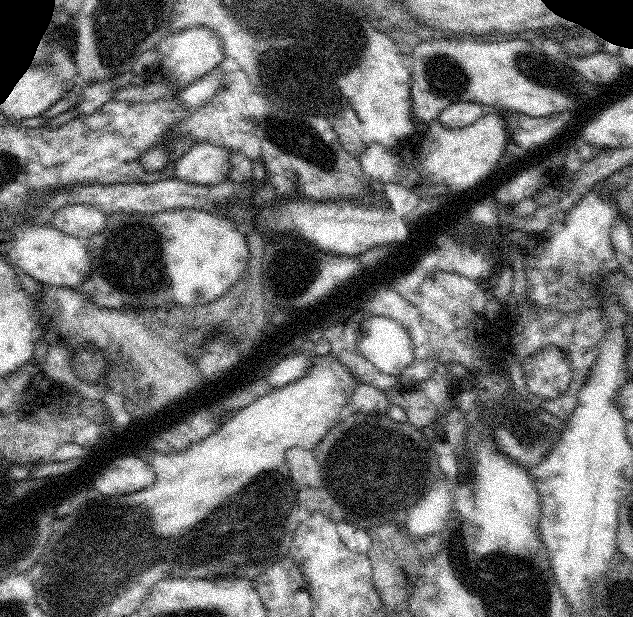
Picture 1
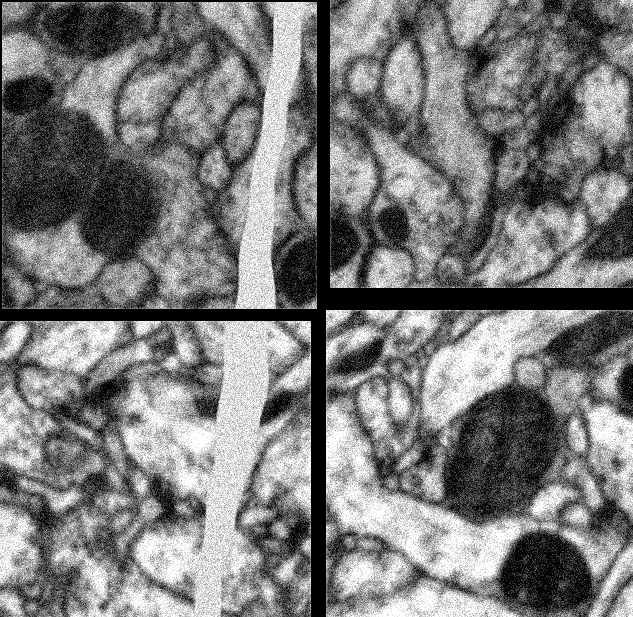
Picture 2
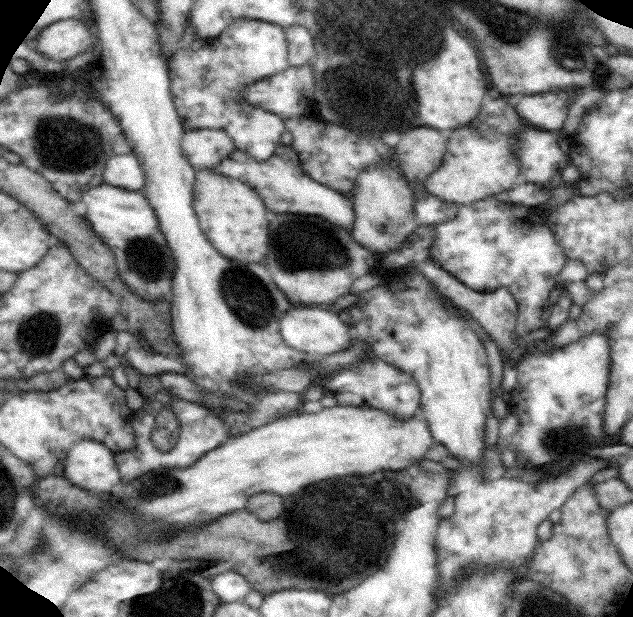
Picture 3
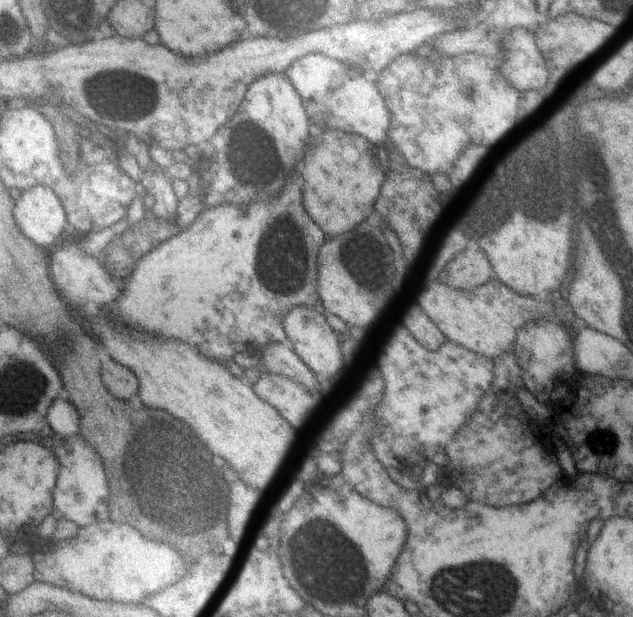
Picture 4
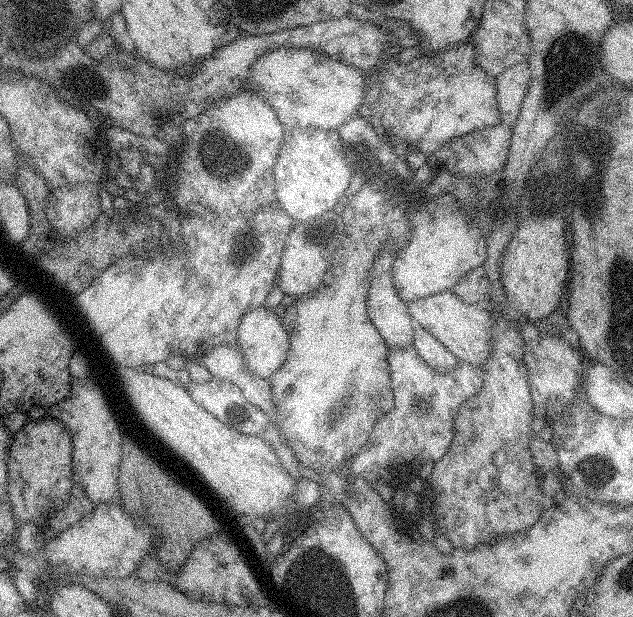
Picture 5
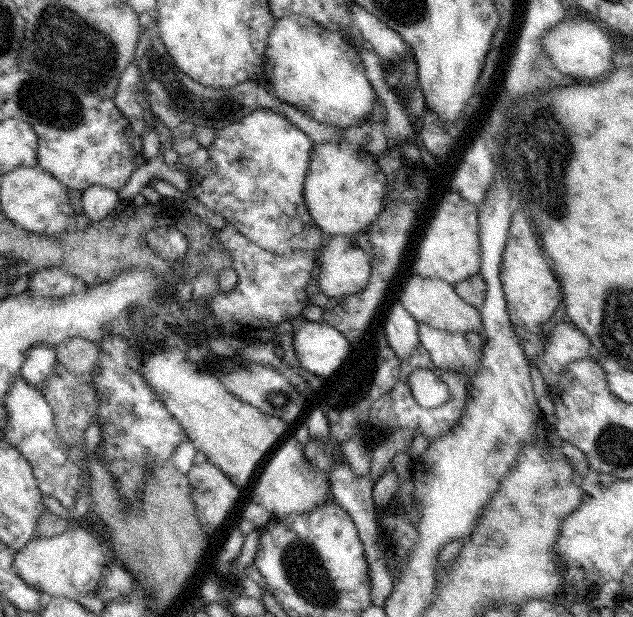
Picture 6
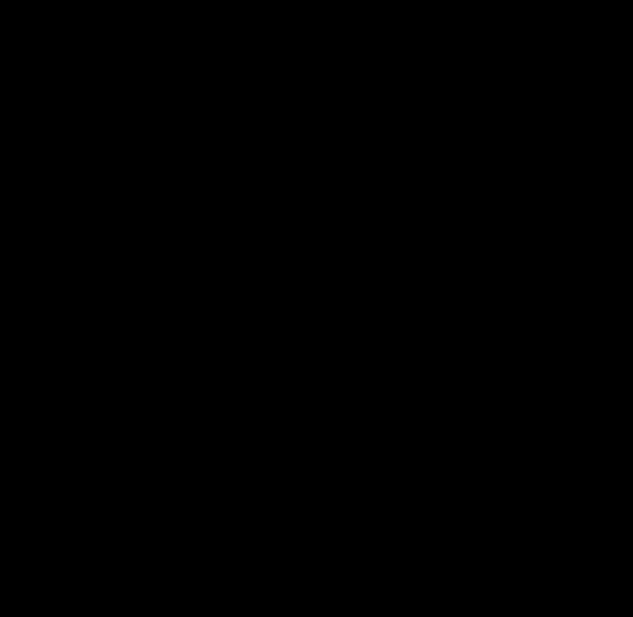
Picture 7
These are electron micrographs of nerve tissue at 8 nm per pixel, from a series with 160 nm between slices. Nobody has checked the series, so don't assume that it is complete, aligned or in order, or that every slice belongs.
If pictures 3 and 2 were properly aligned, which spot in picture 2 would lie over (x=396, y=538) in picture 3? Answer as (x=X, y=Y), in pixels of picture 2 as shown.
(x=452, y=521)

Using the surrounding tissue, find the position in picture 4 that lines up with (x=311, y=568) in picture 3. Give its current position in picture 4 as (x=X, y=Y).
(x=136, y=485)

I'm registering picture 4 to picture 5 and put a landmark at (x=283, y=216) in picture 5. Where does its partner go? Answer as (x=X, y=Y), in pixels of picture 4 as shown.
(x=313, y=231)

